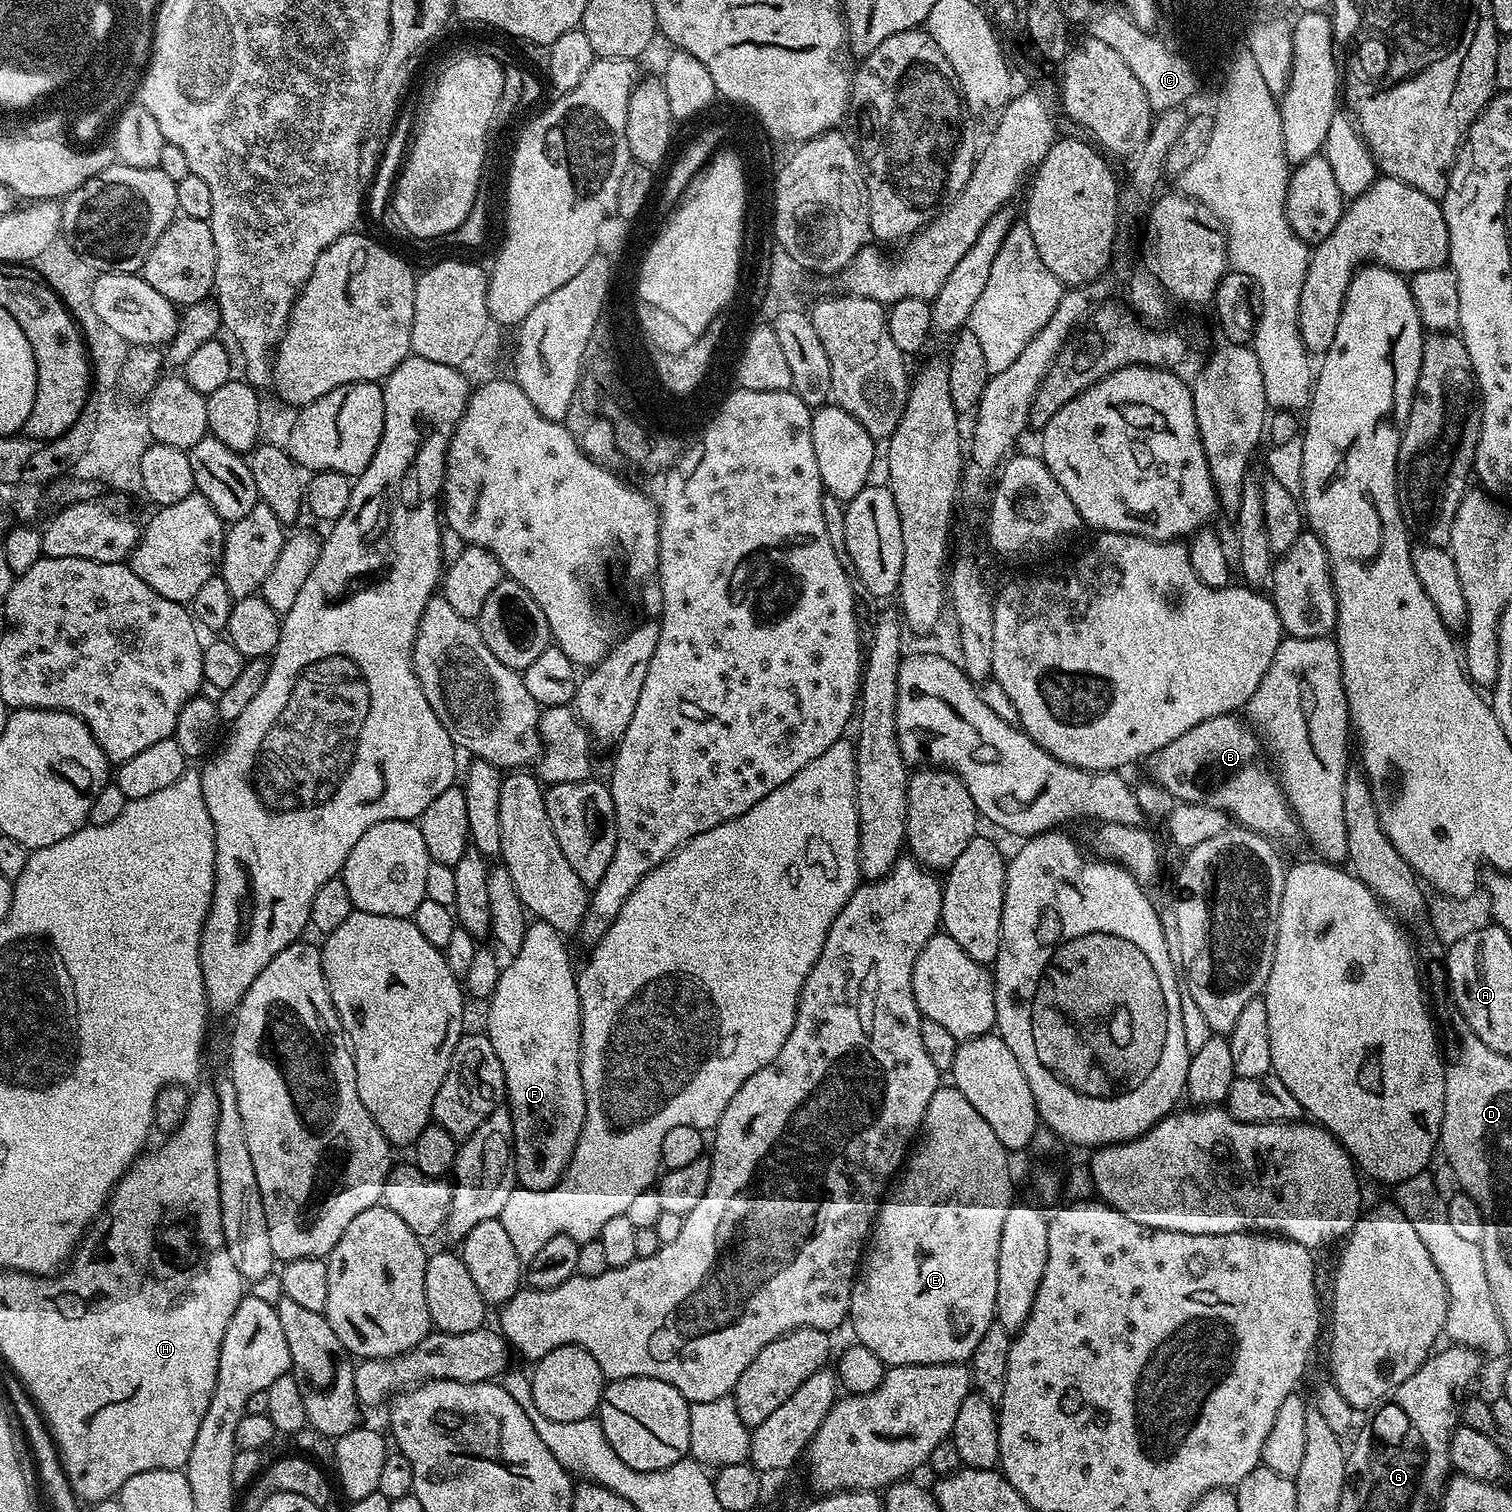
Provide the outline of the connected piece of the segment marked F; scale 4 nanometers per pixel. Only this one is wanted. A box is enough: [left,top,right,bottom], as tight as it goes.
[486,919,586,1190]

